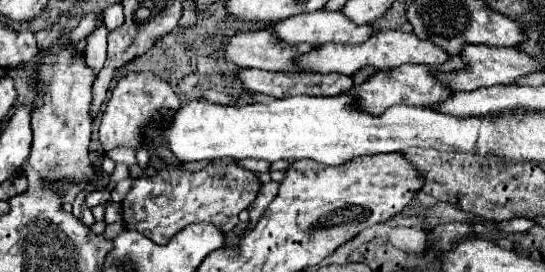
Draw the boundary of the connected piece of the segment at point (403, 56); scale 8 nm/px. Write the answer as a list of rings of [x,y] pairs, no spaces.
[[[387,30],[387,32],[377,32],[373,34],[367,42],[363,44],[323,44],[315,48],[309,54],[301,56],[301,68],[305,72],[319,72],[319,74],[329,74],[329,72],[339,72],[353,76],[357,70],[365,66],[373,66],[379,72],[391,72],[399,68],[401,64],[429,64],[429,66],[439,66],[447,60],[447,52],[441,50],[439,46],[433,46],[429,40],[417,38],[413,32],[401,32],[401,30]]]

